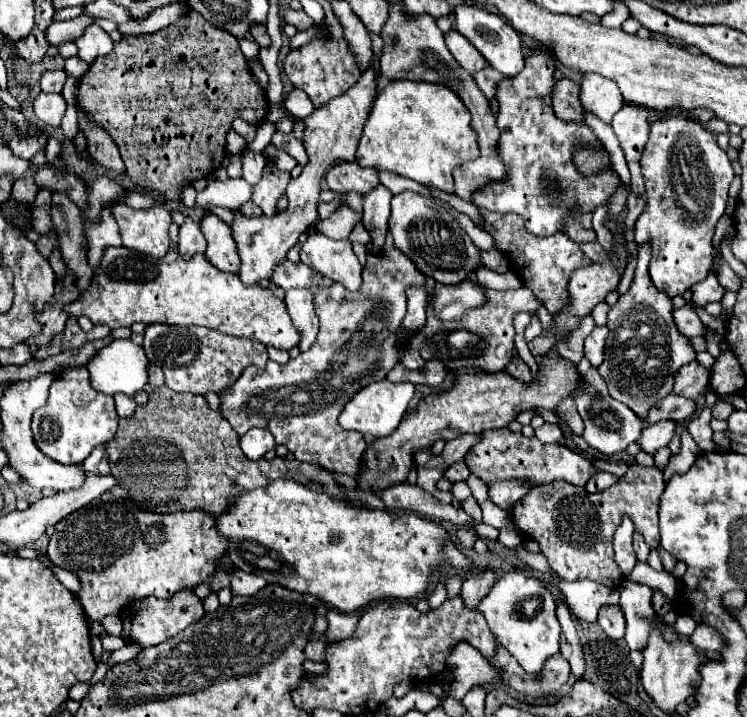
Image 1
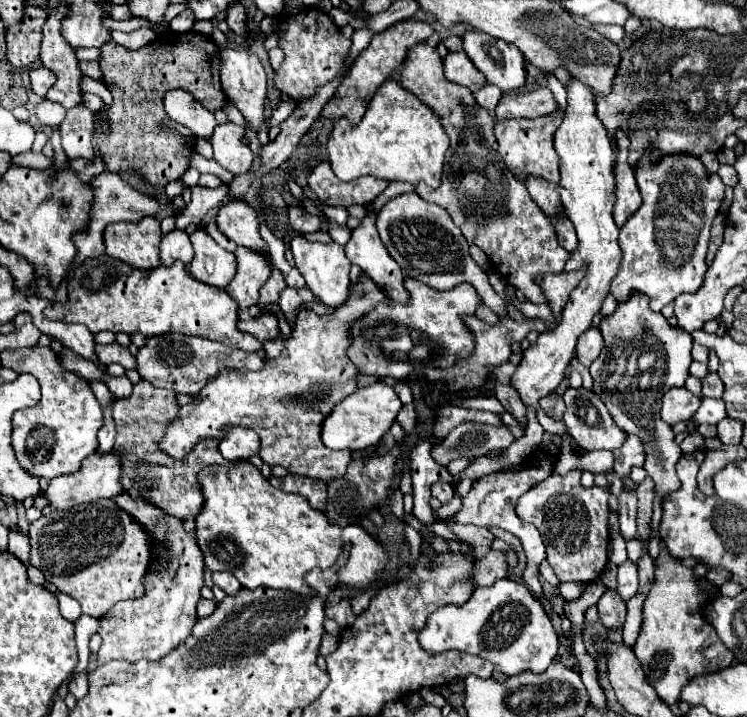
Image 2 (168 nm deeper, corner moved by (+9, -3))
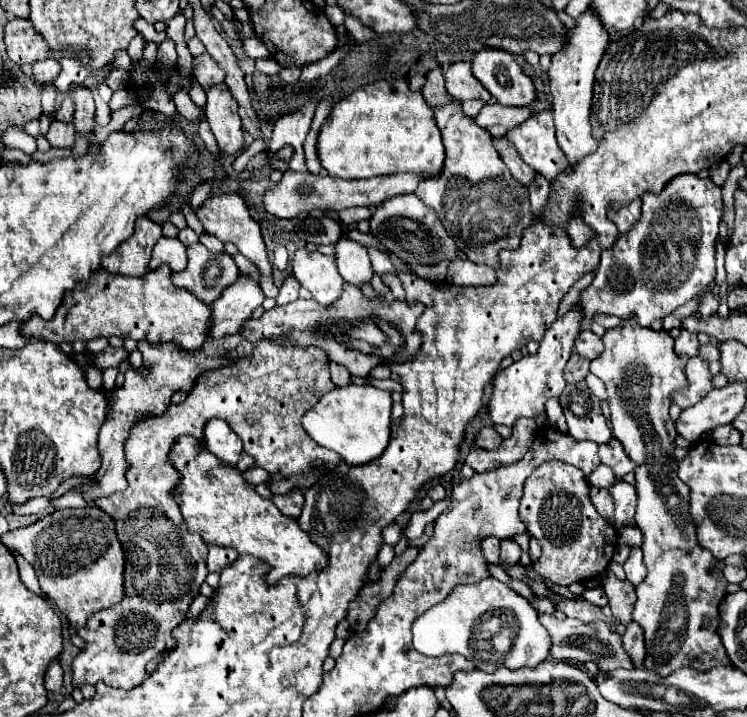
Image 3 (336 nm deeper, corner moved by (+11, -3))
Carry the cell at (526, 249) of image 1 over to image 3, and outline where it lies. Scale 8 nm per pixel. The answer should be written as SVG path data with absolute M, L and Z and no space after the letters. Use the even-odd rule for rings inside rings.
M460 101L434 109L434 119L446 147L444 171L432 181L422 181L416 195L434 209L446 233L470 261L498 269L498 253L502 249L518 249L522 229L532 223L528 191L500 161L488 131L460 113Z

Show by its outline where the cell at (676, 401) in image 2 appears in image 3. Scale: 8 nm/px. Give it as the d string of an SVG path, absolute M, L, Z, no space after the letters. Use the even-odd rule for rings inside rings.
M692 357L686 363L686 377L690 381L688 389L684 389L684 393L674 393L674 403L680 405L682 409L696 405L702 397L706 397L714 389L708 361L702 357Z

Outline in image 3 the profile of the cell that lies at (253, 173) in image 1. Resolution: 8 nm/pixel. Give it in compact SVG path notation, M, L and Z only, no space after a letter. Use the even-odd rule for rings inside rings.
M226 83L212 85L206 91L206 117L210 129L218 141L218 147L226 155L240 155L242 153L242 121L238 115L238 103L228 91Z

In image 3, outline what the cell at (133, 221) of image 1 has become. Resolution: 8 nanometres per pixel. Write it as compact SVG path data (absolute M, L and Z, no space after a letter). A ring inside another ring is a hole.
M140 217L140 221L136 221L132 237L128 237L128 241L124 241L124 245L120 245L120 249L116 249L116 253L112 253L112 257L108 257L102 267L110 273L120 275L144 275L148 271L152 249L160 237L162 227L148 217Z

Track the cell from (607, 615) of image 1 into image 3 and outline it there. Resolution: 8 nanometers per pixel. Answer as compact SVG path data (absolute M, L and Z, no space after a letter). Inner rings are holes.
M610 569L602 575L602 587L610 599L610 607L612 607L612 615L628 625L632 621L632 605L636 601L636 593L634 593L634 585L630 581L620 581Z

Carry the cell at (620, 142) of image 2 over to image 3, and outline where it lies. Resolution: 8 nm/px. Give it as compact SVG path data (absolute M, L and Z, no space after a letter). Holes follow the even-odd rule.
M636 199L628 207L616 211L616 213L610 213L610 217L618 225L620 233L628 233L628 229L632 229L632 225L640 219L640 207L642 207L642 201Z

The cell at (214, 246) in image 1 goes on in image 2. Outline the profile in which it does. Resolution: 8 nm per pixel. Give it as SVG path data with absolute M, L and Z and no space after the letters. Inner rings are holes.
M198 227L192 235L192 245L194 245L194 259L188 267L188 271L202 283L214 285L224 289L236 269L236 257L234 253L222 249L208 233L204 227Z

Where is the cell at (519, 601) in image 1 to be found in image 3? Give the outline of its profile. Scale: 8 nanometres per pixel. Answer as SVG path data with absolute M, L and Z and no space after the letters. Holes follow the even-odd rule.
M488 577L472 585L456 585L444 601L430 607L414 621L412 633L414 633L412 643L418 653L428 657L458 653L470 659L476 665L476 669L486 673L494 673L498 667L508 667L508 669L536 667L540 661L548 657L548 649L550 649L550 637L546 629L540 625L538 613L530 607L530 603L522 595L518 595L516 591L512 591L508 585L500 583L494 577Z

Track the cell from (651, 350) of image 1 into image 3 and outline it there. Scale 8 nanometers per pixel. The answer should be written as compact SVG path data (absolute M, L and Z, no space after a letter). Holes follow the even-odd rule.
M624 321L620 329L608 329L602 337L606 349L604 353L590 363L590 371L606 383L606 391L610 395L610 427L612 435L622 443L628 457L638 463L634 469L636 475L636 527L644 533L644 561L648 567L646 579L636 587L636 605L632 611L632 619L644 629L646 637L646 661L644 667L652 669L660 675L670 675L680 667L694 667L698 671L708 671L716 665L730 665L726 649L718 635L718 605L726 595L728 581L722 575L718 561L708 553L708 549L698 545L696 525L690 517L690 489L678 477L678 465L674 459L674 439L676 429L674 421L668 415L668 407L672 403L672 393L688 387L684 365L688 357L680 357L674 353L674 339L664 331L652 331L650 327L632 325L632 321Z

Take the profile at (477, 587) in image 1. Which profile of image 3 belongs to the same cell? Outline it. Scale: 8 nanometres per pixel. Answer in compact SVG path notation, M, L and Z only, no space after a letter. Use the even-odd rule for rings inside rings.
M502 539L502 549L500 549L500 555L502 555L502 563L504 565L514 565L520 561L520 555L522 555L522 549L516 541L512 539Z

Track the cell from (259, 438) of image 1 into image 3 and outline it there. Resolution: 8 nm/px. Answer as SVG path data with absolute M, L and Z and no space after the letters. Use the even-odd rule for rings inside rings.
M216 417L208 419L204 425L204 443L206 443L206 449L210 453L216 453L220 461L236 467L240 453L242 453L242 441L228 427L226 421L220 421Z

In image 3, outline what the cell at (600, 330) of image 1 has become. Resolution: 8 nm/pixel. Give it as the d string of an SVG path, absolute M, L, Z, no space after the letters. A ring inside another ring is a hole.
M584 327L584 329L580 331L576 343L574 343L574 349L576 349L582 357L586 357L586 359L596 359L598 355L602 355L604 343L602 343L602 339L600 339L598 335L594 335L588 327Z

